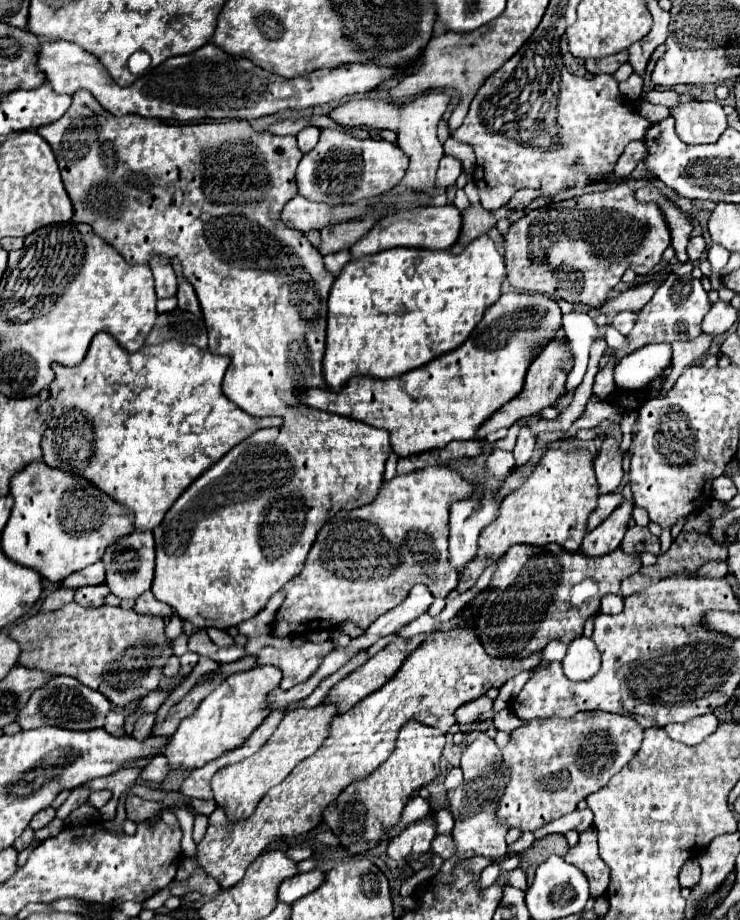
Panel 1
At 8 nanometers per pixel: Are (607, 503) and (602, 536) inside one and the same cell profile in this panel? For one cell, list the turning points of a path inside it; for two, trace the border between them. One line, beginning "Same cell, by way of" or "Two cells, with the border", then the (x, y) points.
Two cells, with the border (586, 532), (593, 531), (607, 517), (610, 517), (611, 513), (614, 513), (614, 510), (619, 508), (624, 499)

